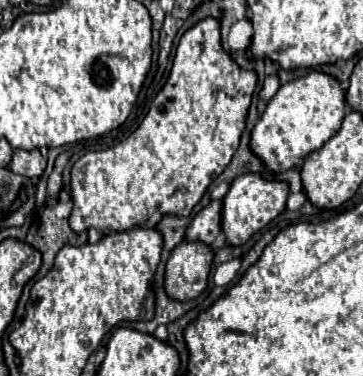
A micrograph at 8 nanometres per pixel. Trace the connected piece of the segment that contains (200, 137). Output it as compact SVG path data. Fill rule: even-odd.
M203 18L199 20L195 26L191 26L179 40L179 46L177 46L177 54L175 54L175 60L173 60L173 68L171 68L171 74L169 74L169 80L165 82L165 86L161 88L161 92L153 98L151 102L151 108L145 116L145 120L139 124L139 128L127 138L123 140L121 144L117 144L115 148L109 148L109 150L101 150L101 152L87 152L85 156L81 156L73 170L71 170L71 196L73 196L73 210L71 210L71 218L69 218L69 224L75 232L83 232L83 230L89 230L89 228L95 228L103 234L107 232L123 232L123 230L129 230L133 226L139 226L139 224L145 224L149 220L149 216L153 216L155 212L159 214L177 214L177 216L189 216L189 212L193 210L193 206L201 200L201 196L205 194L205 190L209 188L209 184L229 166L233 154L237 152L239 148L239 140L241 140L241 134L245 130L245 118L247 118L247 112L249 112L249 106L251 106L251 98L253 98L253 92L255 92L255 86L257 86L257 74L255 70L243 70L235 58L223 50L221 46L221 22L217 18Z

